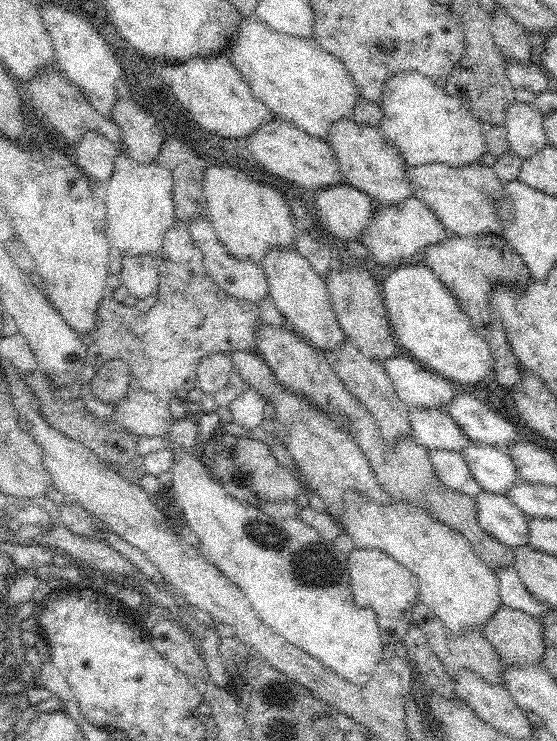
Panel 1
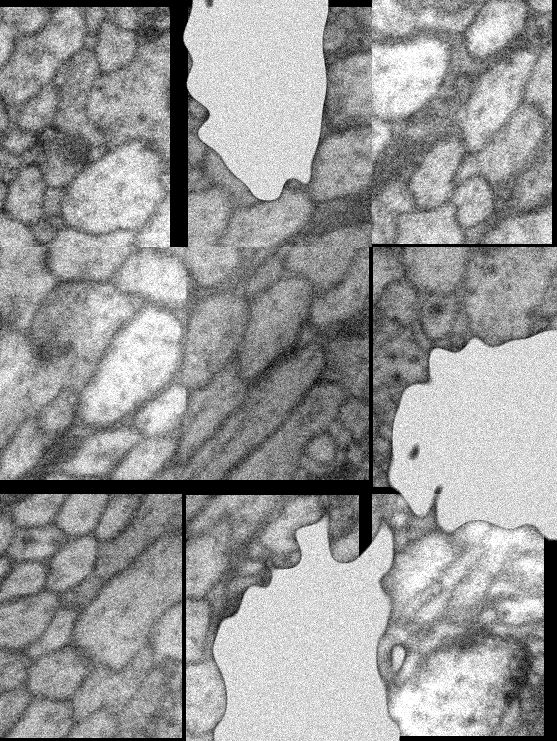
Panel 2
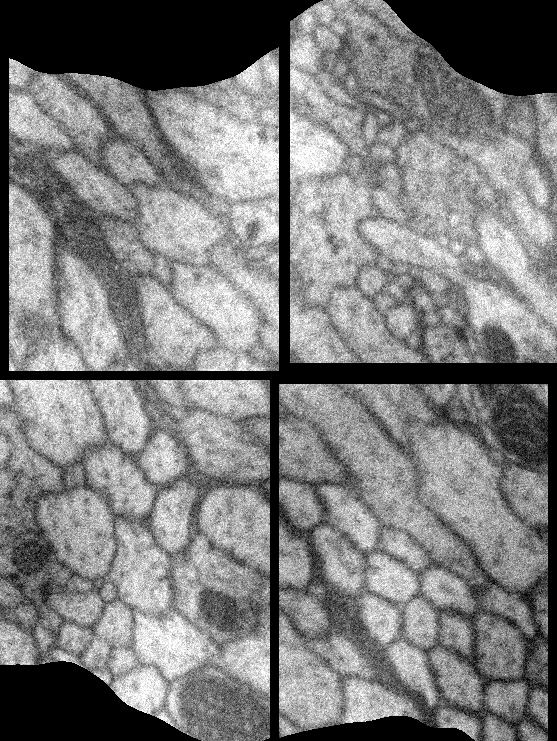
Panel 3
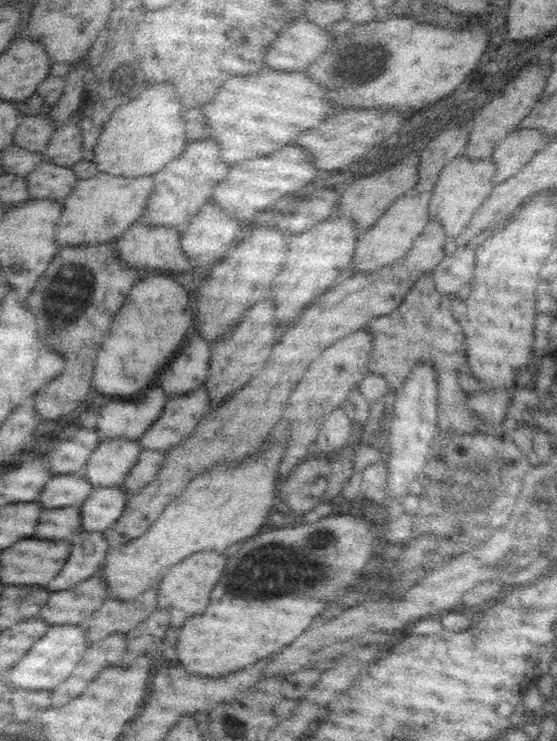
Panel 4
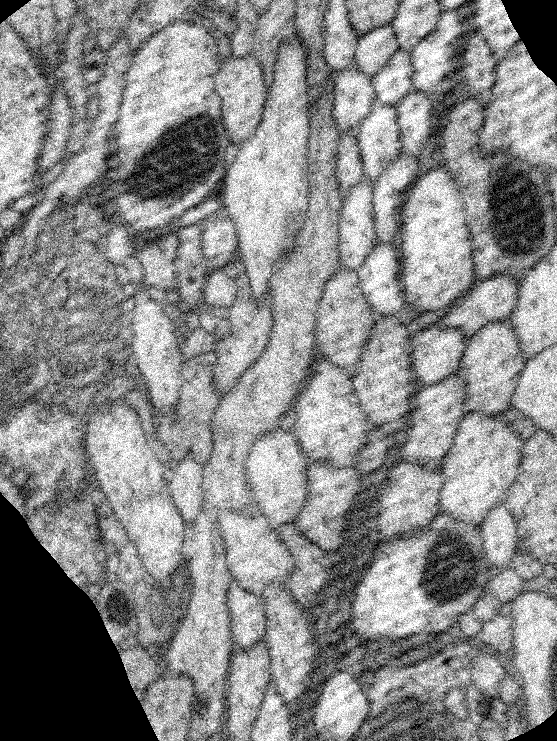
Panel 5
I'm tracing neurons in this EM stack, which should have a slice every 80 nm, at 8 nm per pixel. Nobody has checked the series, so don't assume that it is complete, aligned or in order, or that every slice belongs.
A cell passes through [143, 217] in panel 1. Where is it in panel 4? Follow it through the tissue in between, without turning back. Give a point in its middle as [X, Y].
[463, 185]

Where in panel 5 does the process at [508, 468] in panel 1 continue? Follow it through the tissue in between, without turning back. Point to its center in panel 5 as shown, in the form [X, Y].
[377, 140]

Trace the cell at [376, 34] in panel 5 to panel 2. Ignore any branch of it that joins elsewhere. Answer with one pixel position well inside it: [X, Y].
[29, 576]

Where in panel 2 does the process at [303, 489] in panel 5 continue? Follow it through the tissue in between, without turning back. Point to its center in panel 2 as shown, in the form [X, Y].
[383, 266]

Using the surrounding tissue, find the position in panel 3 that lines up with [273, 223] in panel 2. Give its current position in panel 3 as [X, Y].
[116, 385]

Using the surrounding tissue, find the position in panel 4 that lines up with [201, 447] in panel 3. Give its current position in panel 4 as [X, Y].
[231, 273]

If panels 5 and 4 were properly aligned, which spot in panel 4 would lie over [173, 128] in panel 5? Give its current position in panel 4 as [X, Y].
[265, 597]

